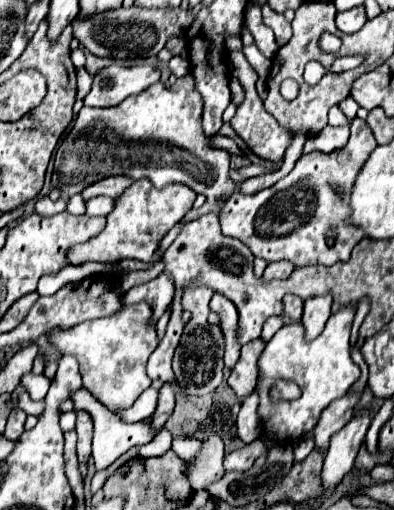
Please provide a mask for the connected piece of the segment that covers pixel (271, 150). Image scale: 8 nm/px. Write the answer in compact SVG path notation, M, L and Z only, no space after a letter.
M233 66L231 68L233 76L239 78L243 90L245 90L245 98L243 102L239 104L237 108L237 114L233 116L231 120L231 126L233 130L247 142L247 146L263 160L269 160L269 162L281 162L283 160L283 154L287 150L287 146L291 144L291 134L287 130L283 130L275 118L263 108L263 102L259 100L257 92L255 92L255 82L257 82L257 76L255 76L255 70L251 66Z

